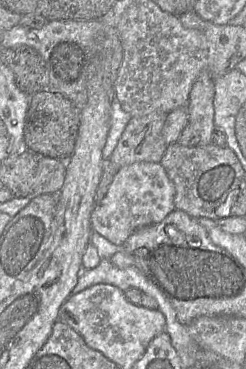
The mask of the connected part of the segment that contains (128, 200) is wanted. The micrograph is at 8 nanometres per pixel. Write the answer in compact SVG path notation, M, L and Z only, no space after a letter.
M141 161L123 166L115 172L106 195L91 213L92 231L121 247L135 230L160 223L174 211L174 198L174 184L160 163Z

